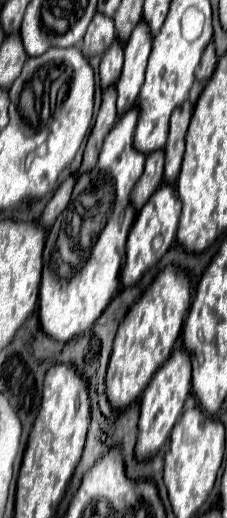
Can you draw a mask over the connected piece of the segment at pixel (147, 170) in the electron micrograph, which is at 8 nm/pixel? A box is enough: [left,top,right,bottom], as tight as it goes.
[132,152,164,210]

